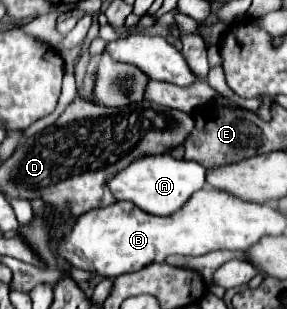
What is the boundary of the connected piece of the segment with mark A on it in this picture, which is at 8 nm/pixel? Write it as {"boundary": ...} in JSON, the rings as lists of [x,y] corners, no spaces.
{"boundary":[[[150,154],[126,166],[126,170],[118,172],[116,178],[110,178],[110,192],[114,194],[116,200],[132,202],[148,214],[166,216],[182,208],[182,204],[204,184],[206,184],[206,168],[200,166],[198,162],[178,160],[168,154],[158,154],[158,156]]]}

